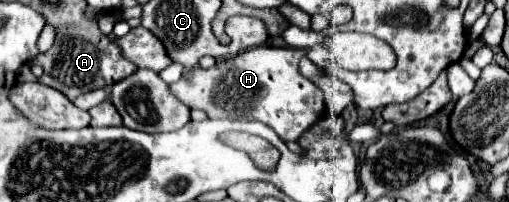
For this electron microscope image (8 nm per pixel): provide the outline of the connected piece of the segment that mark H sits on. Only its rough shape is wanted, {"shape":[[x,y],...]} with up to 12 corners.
{"shape":[[249,48],[171,92],[209,118],[257,120],[283,142],[325,112],[299,48]]}

